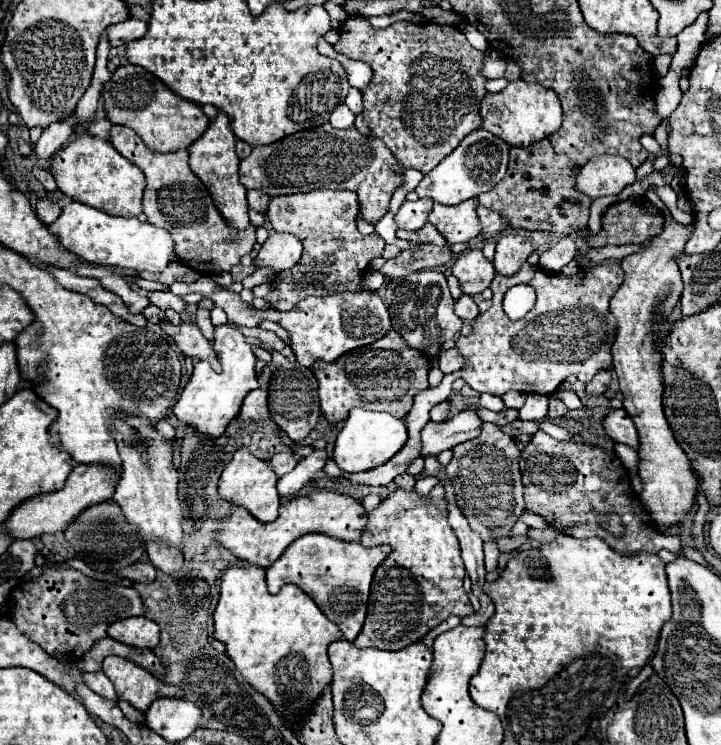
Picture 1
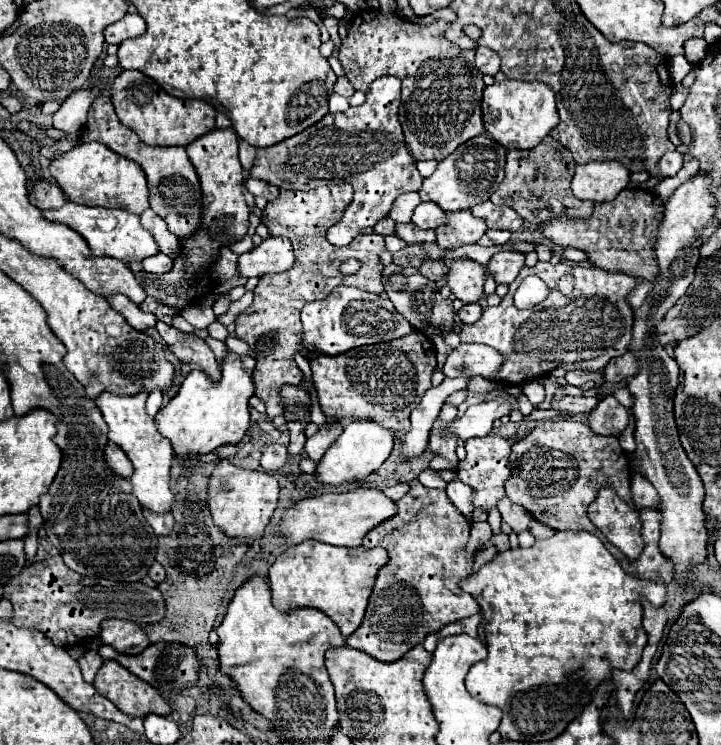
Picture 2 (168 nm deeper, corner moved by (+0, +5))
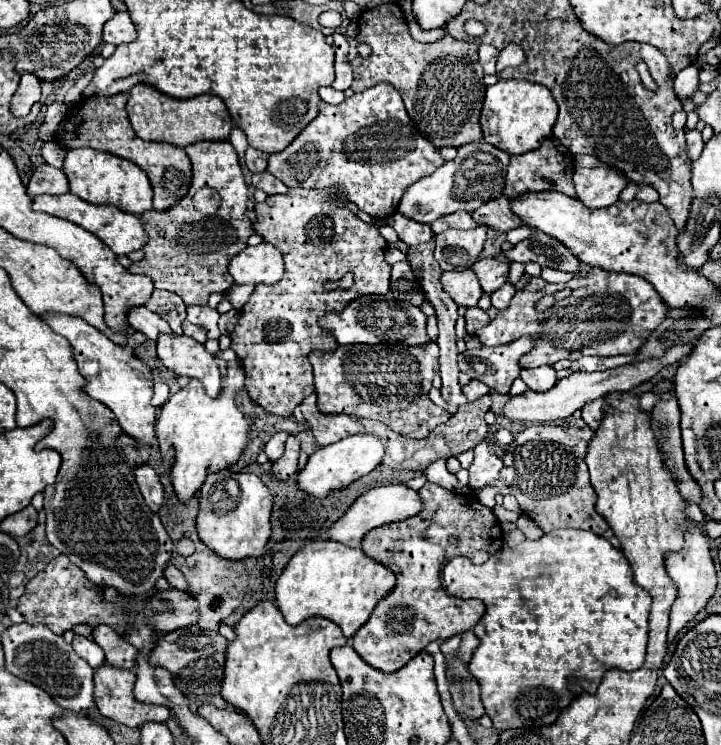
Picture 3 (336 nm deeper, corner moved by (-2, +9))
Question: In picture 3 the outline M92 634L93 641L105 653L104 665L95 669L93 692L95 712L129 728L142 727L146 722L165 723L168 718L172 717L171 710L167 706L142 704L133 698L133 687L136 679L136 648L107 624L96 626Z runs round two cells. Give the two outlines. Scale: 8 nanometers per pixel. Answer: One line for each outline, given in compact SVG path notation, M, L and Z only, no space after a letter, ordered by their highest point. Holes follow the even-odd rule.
M100 624L93 629L93 641L105 653L105 662L111 667L121 668L124 671L135 670L136 648L124 640L107 624Z
M106 662L95 669L93 692L95 712L129 728L142 727L146 722L165 723L172 717L171 710L167 706L142 704L133 698L135 679L135 670L124 671L121 668L111 667Z

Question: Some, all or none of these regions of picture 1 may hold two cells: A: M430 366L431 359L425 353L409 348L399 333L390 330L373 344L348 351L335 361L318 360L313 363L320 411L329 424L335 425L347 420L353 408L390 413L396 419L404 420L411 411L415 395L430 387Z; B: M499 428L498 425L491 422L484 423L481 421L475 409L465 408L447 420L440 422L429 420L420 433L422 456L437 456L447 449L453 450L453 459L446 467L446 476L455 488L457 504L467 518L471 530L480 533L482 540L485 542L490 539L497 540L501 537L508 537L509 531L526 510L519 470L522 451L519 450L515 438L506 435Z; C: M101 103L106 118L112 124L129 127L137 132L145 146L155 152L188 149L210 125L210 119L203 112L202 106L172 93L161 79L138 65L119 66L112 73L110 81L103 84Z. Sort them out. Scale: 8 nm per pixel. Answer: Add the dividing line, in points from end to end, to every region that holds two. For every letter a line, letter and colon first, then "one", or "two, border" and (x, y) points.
A: one
B: two, border (483, 422), (480, 427), (480, 433), (475, 438), (461, 442), (452, 449)
C: one

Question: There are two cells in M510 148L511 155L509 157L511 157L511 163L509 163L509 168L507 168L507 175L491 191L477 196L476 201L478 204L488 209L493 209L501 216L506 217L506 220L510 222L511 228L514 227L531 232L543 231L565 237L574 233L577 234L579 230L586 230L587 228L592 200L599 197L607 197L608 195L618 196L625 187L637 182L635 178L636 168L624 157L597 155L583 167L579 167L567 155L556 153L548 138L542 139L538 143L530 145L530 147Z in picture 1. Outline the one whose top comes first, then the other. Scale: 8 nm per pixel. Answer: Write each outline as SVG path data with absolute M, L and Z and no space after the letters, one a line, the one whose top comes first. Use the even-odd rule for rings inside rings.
M548 138L542 139L538 143L530 145L530 147L510 148L511 155L509 157L511 157L511 163L509 163L509 168L507 168L507 175L491 191L477 196L476 201L478 204L488 209L493 209L501 216L506 217L506 220L510 222L511 228L514 227L531 232L543 231L565 237L571 236L574 233L577 234L579 230L586 230L592 199L575 188L580 167L571 161L567 155L556 153Z
M597 155L580 167L575 188L592 200L618 196L625 187L637 182L635 170L624 157Z

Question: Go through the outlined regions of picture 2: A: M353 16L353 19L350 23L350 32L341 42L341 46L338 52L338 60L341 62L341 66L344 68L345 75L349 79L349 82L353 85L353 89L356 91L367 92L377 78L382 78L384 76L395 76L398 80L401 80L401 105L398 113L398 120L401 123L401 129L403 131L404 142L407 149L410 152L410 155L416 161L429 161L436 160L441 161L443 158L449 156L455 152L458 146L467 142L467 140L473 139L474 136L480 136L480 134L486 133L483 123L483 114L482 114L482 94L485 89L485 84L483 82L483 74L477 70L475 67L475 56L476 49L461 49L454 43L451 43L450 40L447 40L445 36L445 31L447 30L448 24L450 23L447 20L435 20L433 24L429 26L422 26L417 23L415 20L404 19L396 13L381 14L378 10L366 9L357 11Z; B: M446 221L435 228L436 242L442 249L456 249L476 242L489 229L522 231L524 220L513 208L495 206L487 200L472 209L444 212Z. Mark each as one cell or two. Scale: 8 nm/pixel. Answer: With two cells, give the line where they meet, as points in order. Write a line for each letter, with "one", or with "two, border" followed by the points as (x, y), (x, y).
A: one
B: two, border (472, 209), (471, 212), (485, 222), (487, 229)

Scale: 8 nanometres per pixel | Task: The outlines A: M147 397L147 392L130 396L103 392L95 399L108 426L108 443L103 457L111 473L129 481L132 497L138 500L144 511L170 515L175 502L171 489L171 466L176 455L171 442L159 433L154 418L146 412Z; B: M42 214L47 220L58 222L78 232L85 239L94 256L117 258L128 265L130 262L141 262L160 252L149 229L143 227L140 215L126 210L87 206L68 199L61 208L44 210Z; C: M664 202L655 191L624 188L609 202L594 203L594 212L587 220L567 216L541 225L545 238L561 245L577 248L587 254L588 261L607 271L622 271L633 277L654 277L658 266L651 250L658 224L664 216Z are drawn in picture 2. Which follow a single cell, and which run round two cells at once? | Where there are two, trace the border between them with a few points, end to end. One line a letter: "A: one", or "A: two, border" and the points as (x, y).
A: two, border (108, 441), (115, 442), (132, 465), (133, 471), (129, 480)
B: one
C: one

